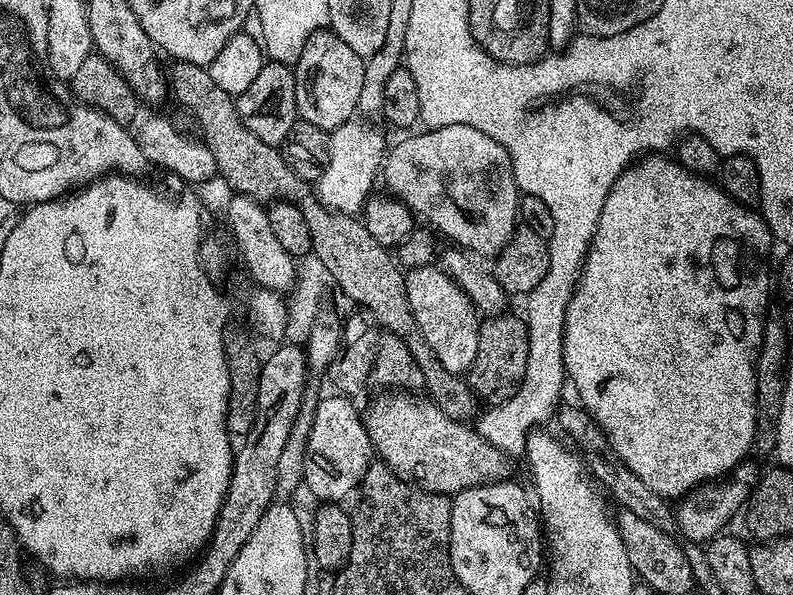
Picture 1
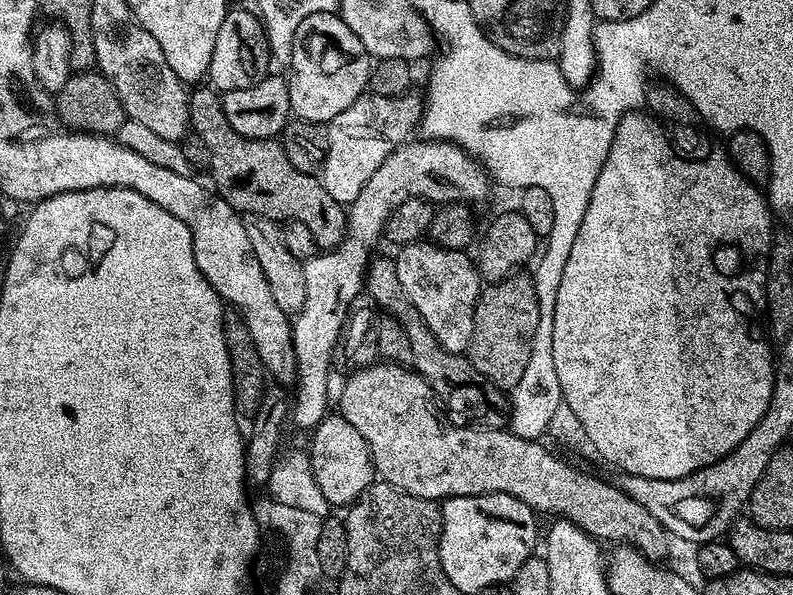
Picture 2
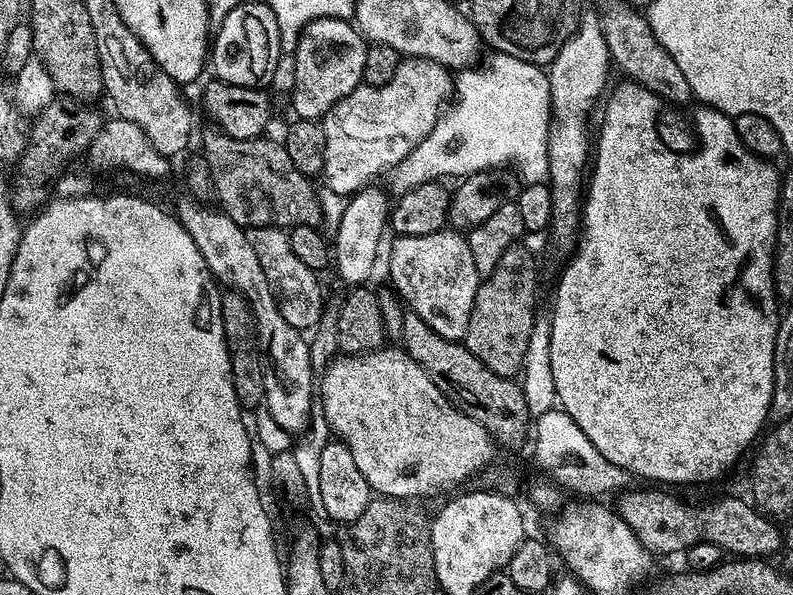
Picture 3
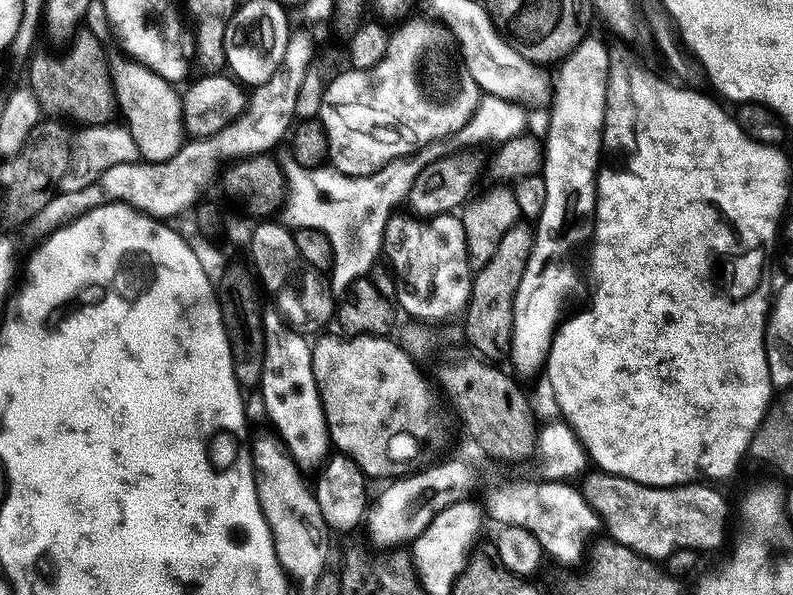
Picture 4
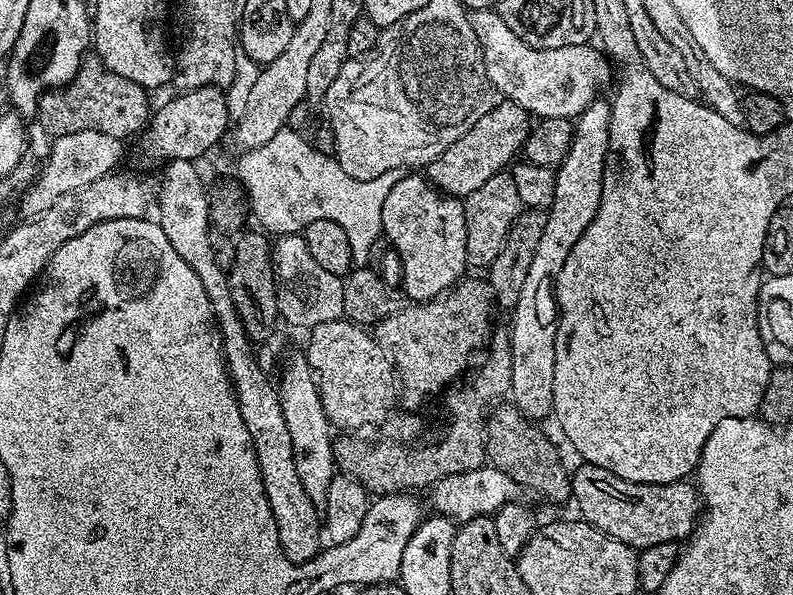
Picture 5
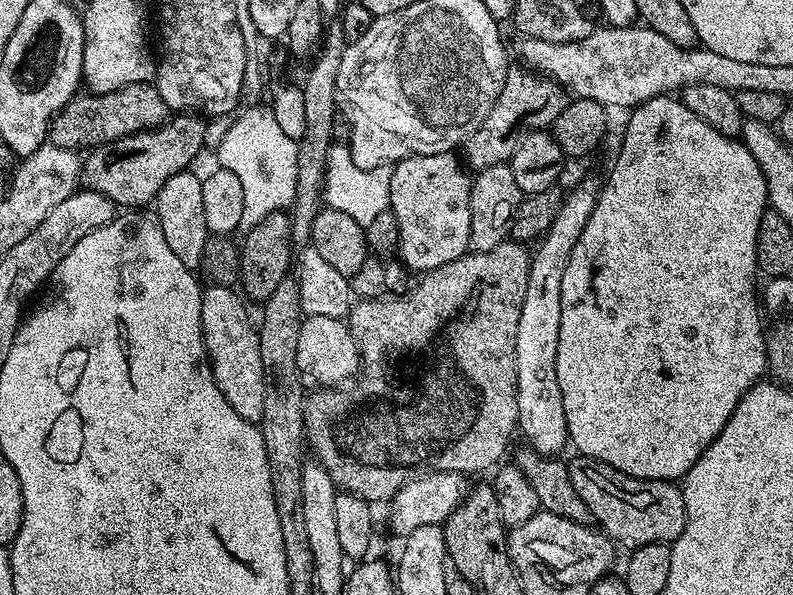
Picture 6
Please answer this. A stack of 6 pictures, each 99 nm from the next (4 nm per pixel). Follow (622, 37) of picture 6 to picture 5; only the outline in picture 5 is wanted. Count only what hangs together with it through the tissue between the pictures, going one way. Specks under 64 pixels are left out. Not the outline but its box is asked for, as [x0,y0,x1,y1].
[472,9,612,120]

